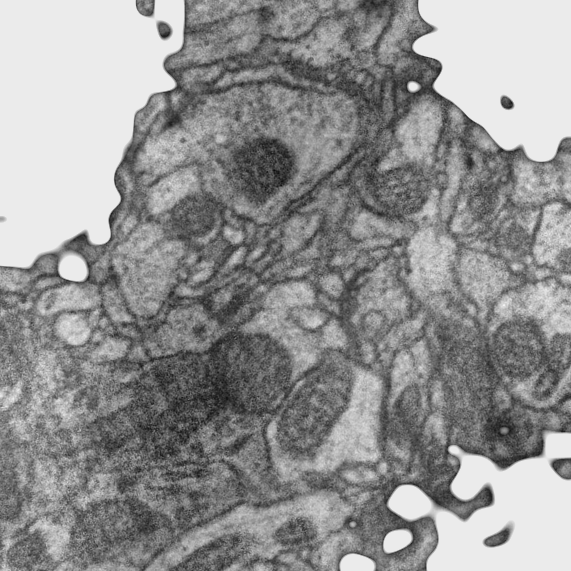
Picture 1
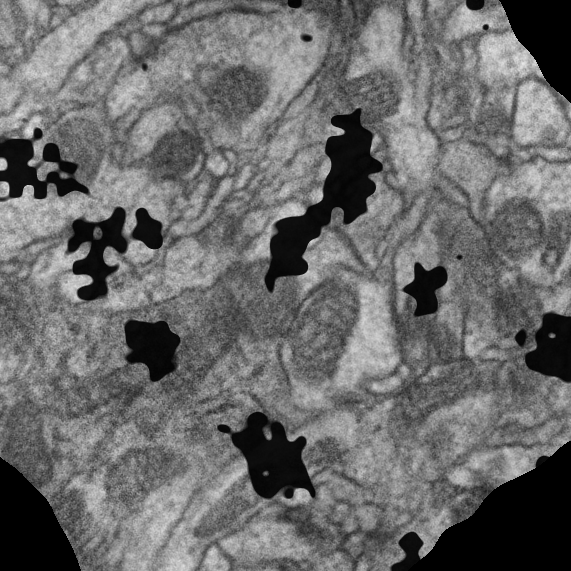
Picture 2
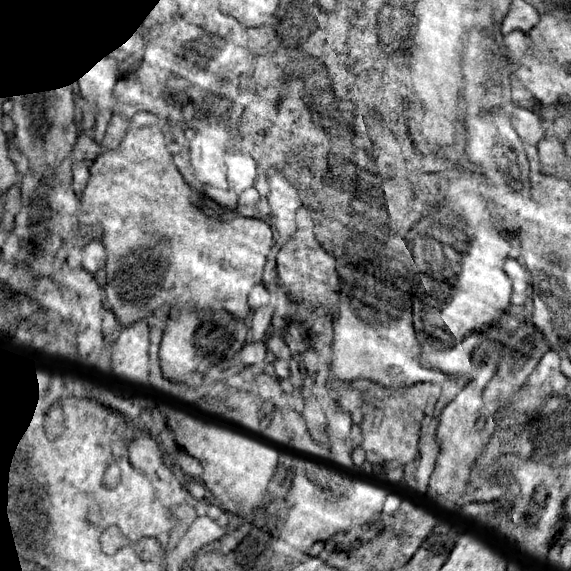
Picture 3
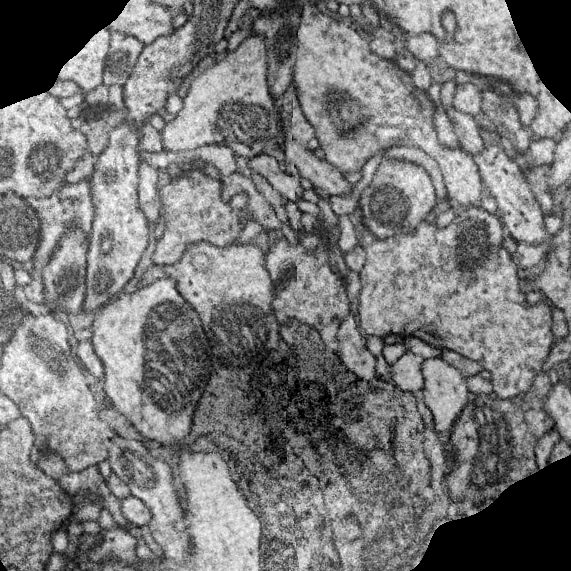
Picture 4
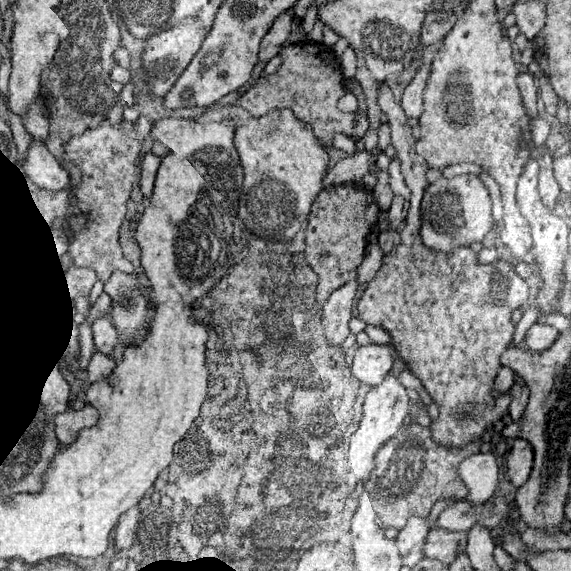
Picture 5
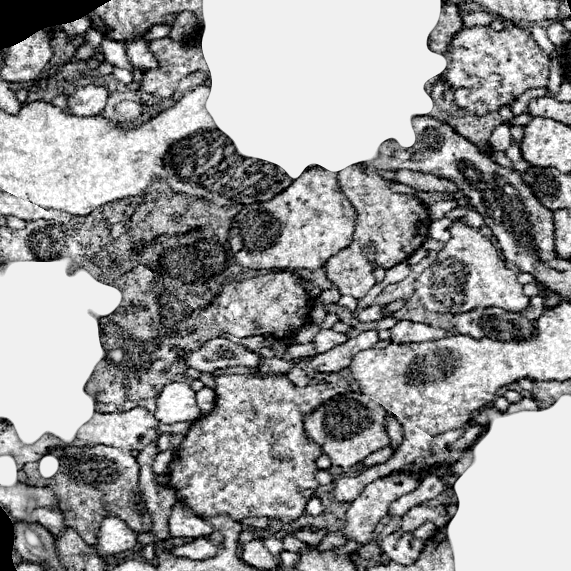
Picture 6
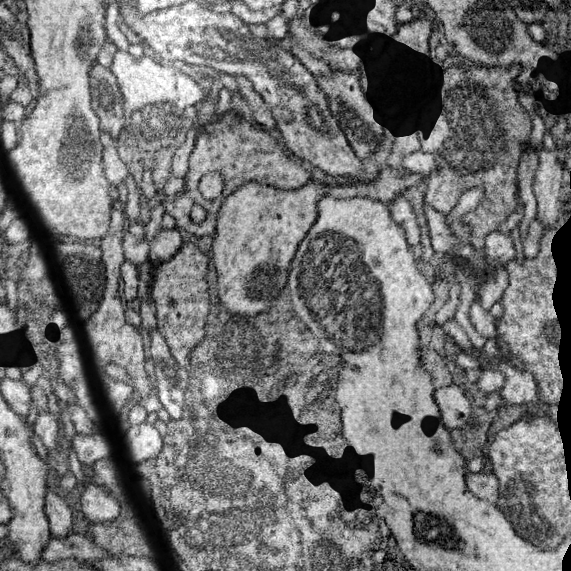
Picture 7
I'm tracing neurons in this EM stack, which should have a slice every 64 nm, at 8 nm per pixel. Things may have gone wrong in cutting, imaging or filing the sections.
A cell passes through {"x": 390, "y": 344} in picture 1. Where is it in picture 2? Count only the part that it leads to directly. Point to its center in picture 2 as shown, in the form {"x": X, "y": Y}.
{"x": 404, "y": 226}

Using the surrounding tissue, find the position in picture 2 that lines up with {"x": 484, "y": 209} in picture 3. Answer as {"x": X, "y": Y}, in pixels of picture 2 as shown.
{"x": 319, "y": 409}

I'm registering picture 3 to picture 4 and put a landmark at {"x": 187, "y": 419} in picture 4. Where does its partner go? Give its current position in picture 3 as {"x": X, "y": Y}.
{"x": 440, "y": 194}

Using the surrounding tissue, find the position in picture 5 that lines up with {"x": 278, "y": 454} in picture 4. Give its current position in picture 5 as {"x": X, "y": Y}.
{"x": 252, "y": 362}

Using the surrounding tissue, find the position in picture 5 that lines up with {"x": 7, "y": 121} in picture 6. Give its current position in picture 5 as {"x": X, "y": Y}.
{"x": 98, "y": 426}

